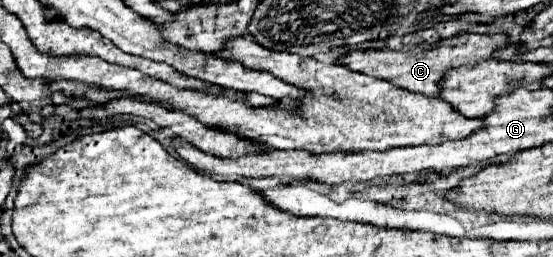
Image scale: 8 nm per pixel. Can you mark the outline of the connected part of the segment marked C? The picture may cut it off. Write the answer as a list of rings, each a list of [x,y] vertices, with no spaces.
[[[461,34],[449,40],[443,40],[429,50],[407,50],[407,52],[397,52],[391,48],[381,48],[381,50],[349,50],[347,54],[339,56],[339,62],[345,64],[347,68],[355,72],[363,72],[367,76],[391,80],[393,86],[399,86],[409,92],[419,92],[423,96],[439,96],[441,94],[441,82],[445,74],[453,68],[467,66],[477,60],[487,60],[495,54],[495,50],[503,50],[509,46],[509,36],[507,34]]]

